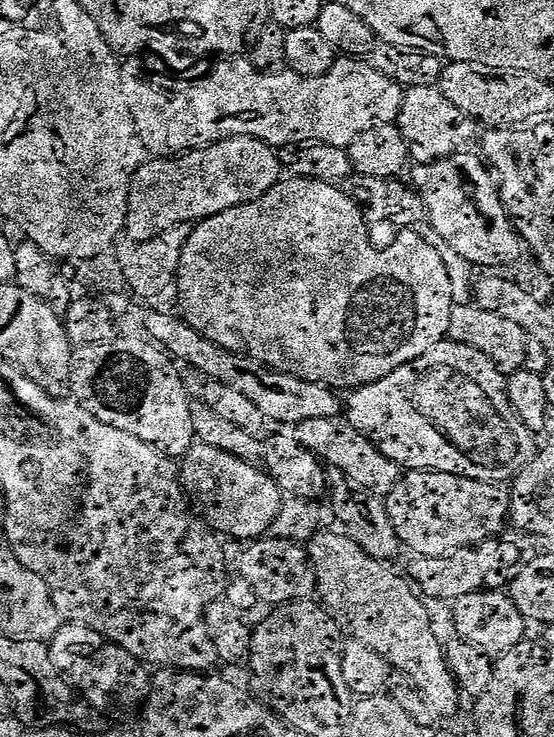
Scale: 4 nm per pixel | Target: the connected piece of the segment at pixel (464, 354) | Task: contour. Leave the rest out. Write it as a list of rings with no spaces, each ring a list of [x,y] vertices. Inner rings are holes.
[[[452,339],[441,340],[418,358],[362,385],[348,400],[348,416],[353,420],[349,421],[361,431],[368,430],[378,443],[379,451],[388,459],[412,470],[472,474],[477,471],[475,468],[500,472],[503,468],[519,469],[529,464],[538,451],[538,445],[532,437],[533,429],[513,407],[506,376],[496,369],[495,362],[491,360],[493,357],[487,351],[481,350],[475,343],[459,344]]]

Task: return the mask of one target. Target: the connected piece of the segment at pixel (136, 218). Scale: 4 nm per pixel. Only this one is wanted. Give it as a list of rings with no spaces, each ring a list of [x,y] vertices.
[[[227,136],[224,140],[193,148],[183,154],[160,158],[164,160],[145,159],[132,175],[132,185],[128,195],[127,235],[130,234],[135,237],[134,239],[141,240],[181,223],[188,218],[184,216],[196,216],[195,218],[213,216],[226,208],[233,208],[266,194],[266,190],[279,184],[282,179],[280,160],[276,157],[276,152],[277,149],[273,145],[260,140],[257,136]]]

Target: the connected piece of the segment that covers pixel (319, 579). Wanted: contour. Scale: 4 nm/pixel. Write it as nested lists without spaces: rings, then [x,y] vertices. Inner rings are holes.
[[[321,530],[310,540],[319,599],[347,629],[351,639],[366,642],[366,646],[387,656],[395,671],[405,672],[422,690],[426,702],[434,706],[437,717],[454,715],[462,693],[444,656],[441,637],[436,637],[432,629],[432,616],[421,593],[388,568],[392,566],[374,559],[351,535],[340,532]]]

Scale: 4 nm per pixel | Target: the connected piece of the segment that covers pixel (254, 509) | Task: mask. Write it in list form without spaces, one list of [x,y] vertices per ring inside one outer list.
[[[216,442],[200,443],[193,443],[183,457],[182,476],[190,485],[194,496],[196,491],[195,499],[204,503],[203,511],[212,527],[221,533],[233,532],[236,536],[263,537],[279,514],[282,503],[279,483],[267,471],[259,472],[254,465],[244,461],[247,459],[241,458],[227,447]]]

